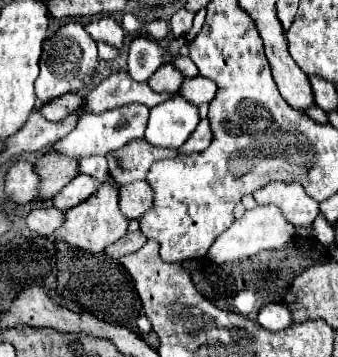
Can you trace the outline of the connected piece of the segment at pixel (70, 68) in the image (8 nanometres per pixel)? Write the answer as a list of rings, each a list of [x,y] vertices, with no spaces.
[[[70,21],[62,25],[52,37],[48,37],[42,45],[42,57],[40,57],[40,75],[36,79],[36,95],[40,103],[50,103],[52,99],[66,95],[66,93],[78,93],[84,89],[84,77],[94,75],[98,67],[98,51],[92,37],[84,31],[84,27],[76,21]]]

